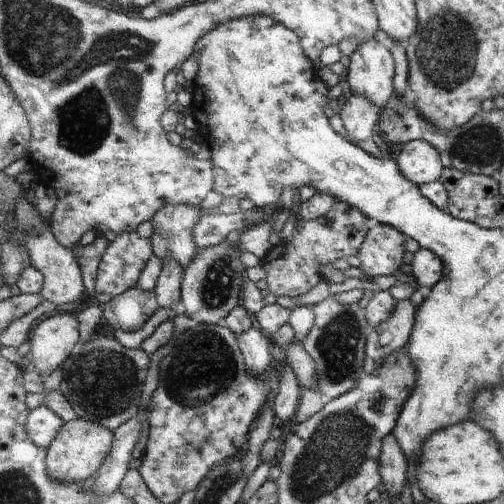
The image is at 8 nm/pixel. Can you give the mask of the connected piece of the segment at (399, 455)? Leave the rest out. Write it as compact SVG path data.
M391 433L383 440L382 457L380 458L382 470L382 493L392 496L399 496L405 490L407 484L407 470L409 462L407 456L395 434Z

